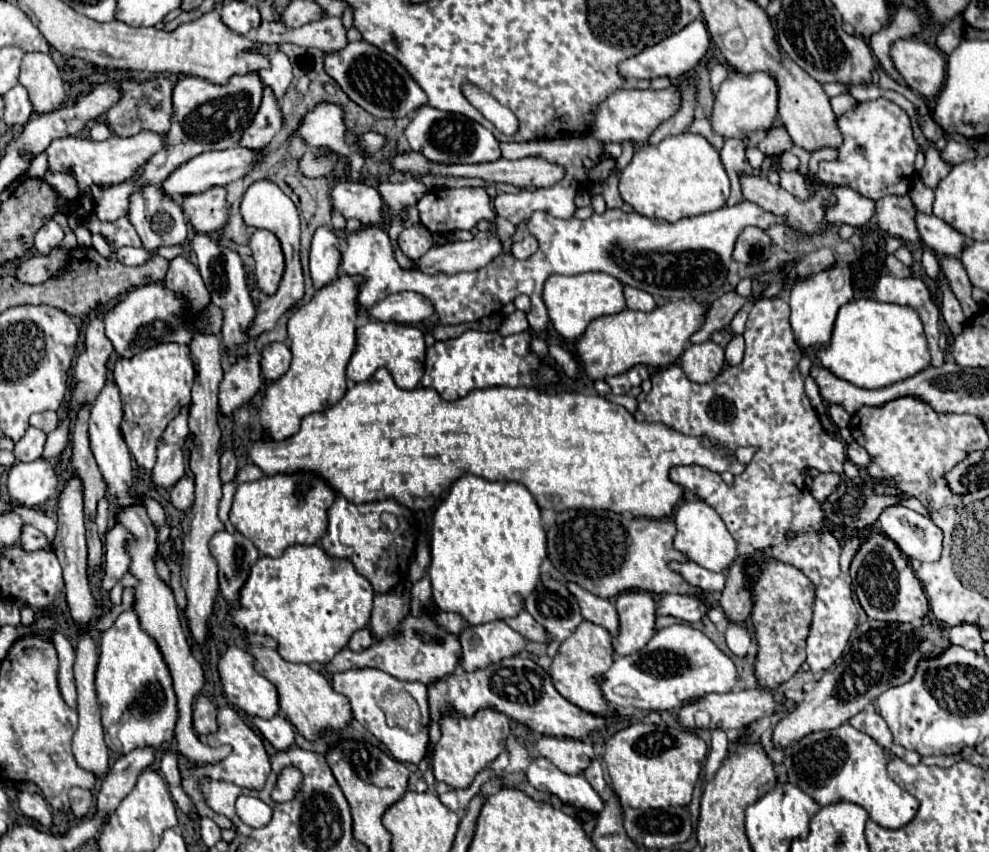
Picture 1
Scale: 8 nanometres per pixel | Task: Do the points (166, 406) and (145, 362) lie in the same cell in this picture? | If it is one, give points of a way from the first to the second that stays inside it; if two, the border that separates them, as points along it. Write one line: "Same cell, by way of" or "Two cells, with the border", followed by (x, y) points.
Same cell, by way of (167, 394)

